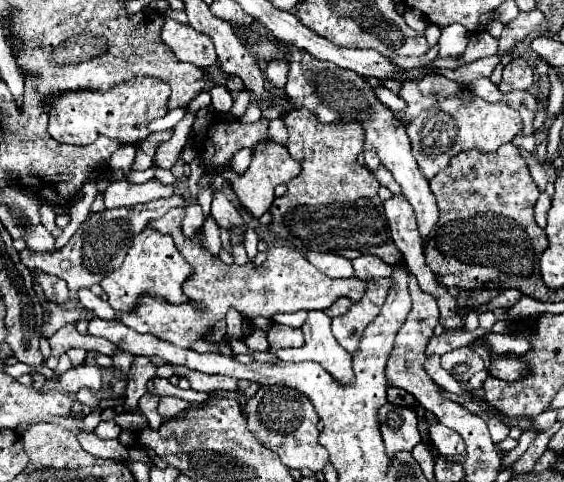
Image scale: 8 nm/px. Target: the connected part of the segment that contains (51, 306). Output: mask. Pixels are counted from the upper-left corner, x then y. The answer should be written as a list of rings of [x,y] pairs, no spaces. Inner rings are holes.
[[[47,301],[45,311],[49,313],[49,317],[43,321],[41,329],[39,329],[39,337],[49,339],[55,331],[59,331],[63,325],[67,323],[75,323],[79,321],[83,315],[87,315],[87,309],[63,309],[61,305]]]

